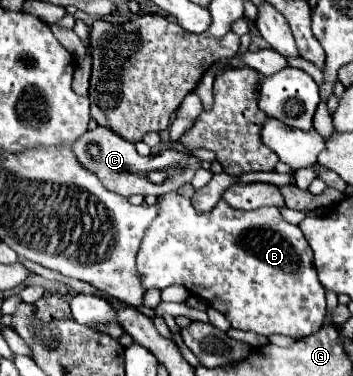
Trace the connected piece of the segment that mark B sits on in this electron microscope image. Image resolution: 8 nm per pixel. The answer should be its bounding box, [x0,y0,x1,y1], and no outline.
[136,192,326,340]

